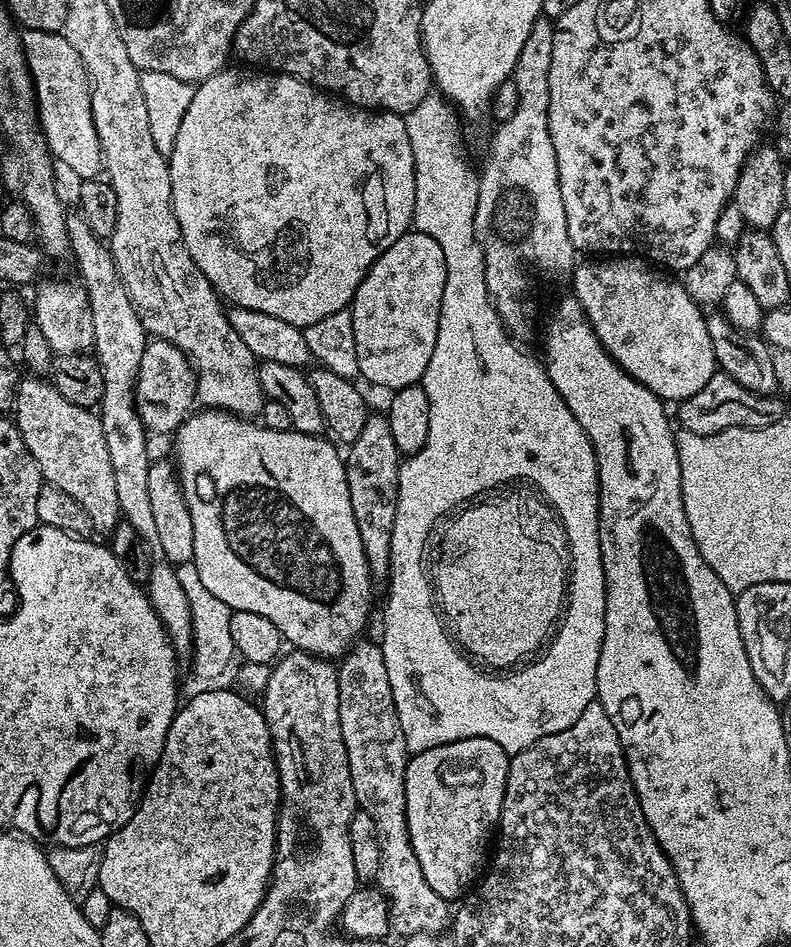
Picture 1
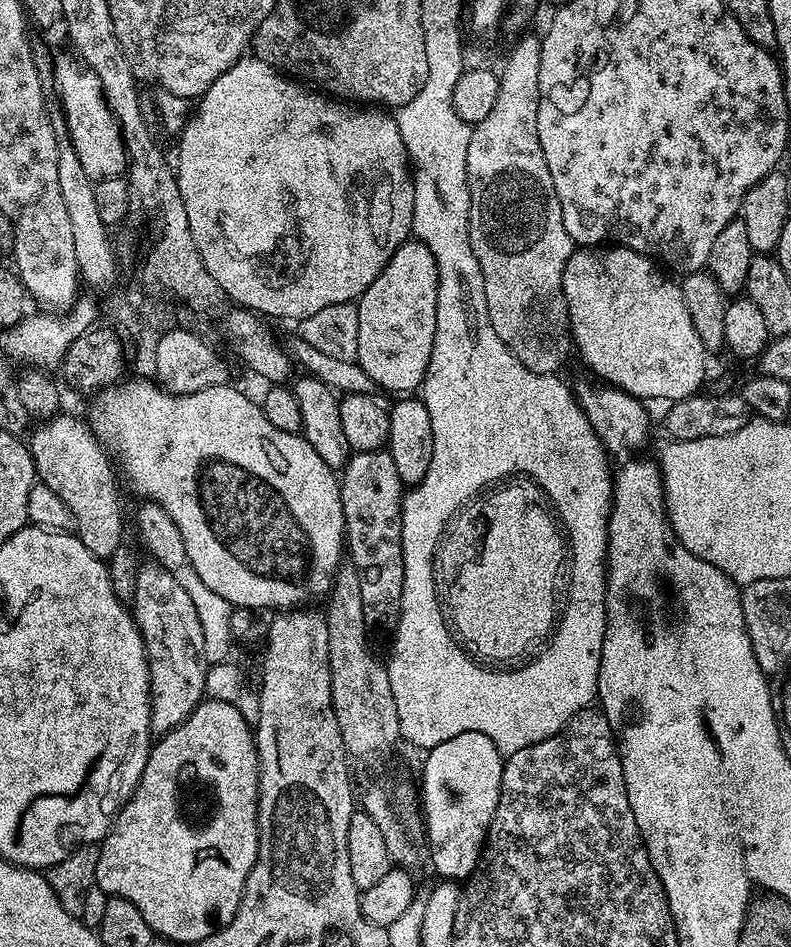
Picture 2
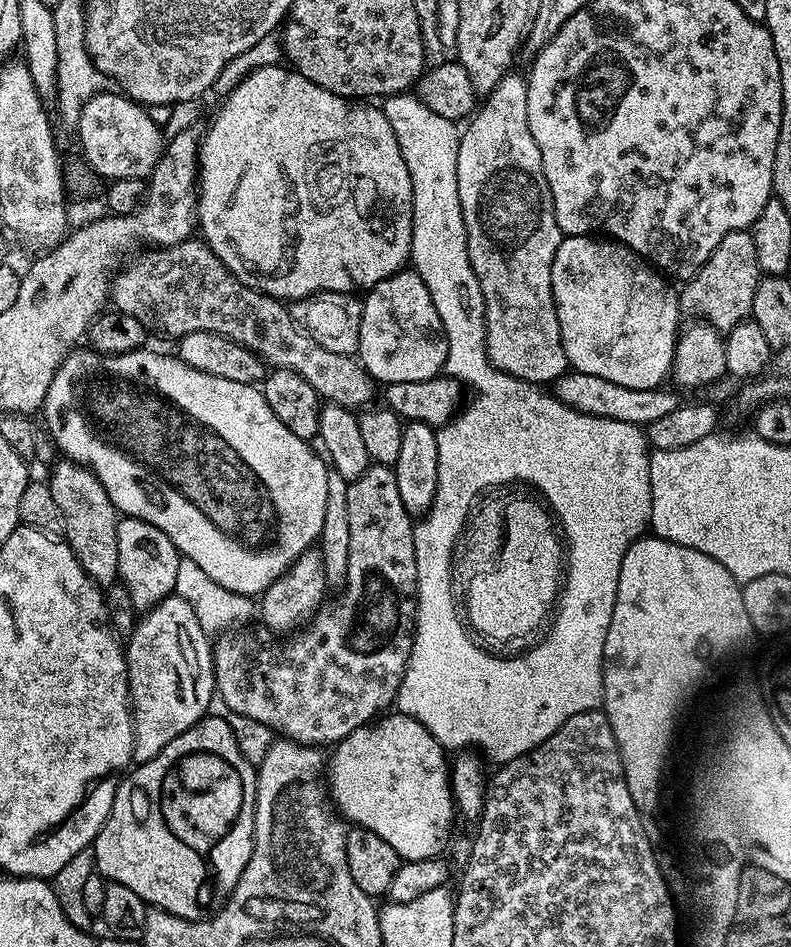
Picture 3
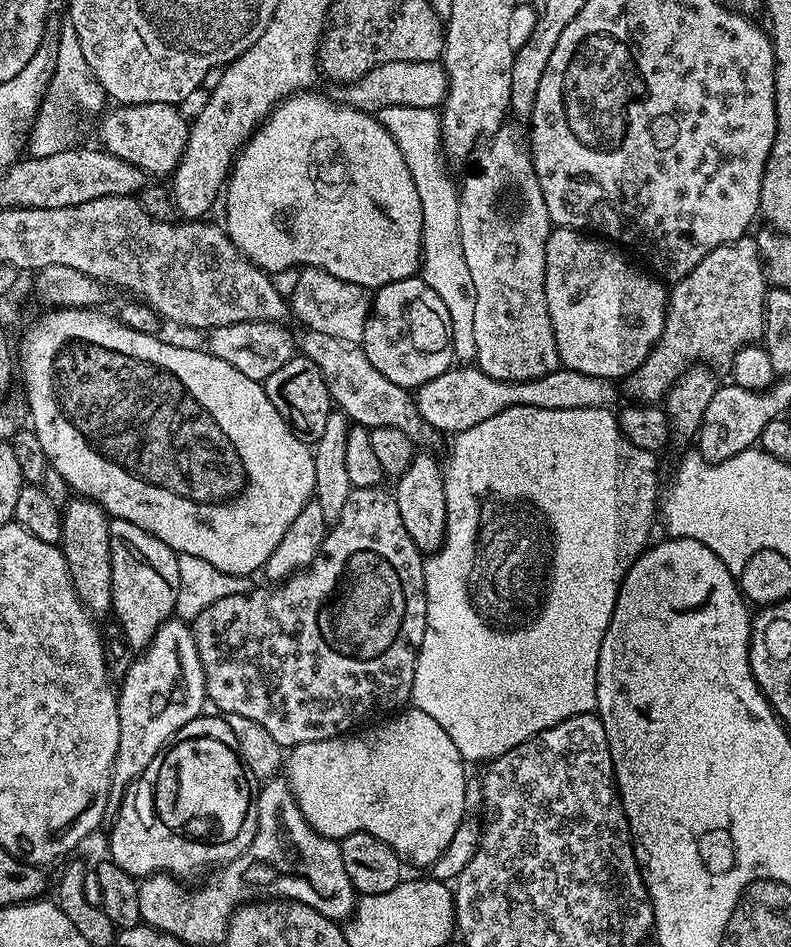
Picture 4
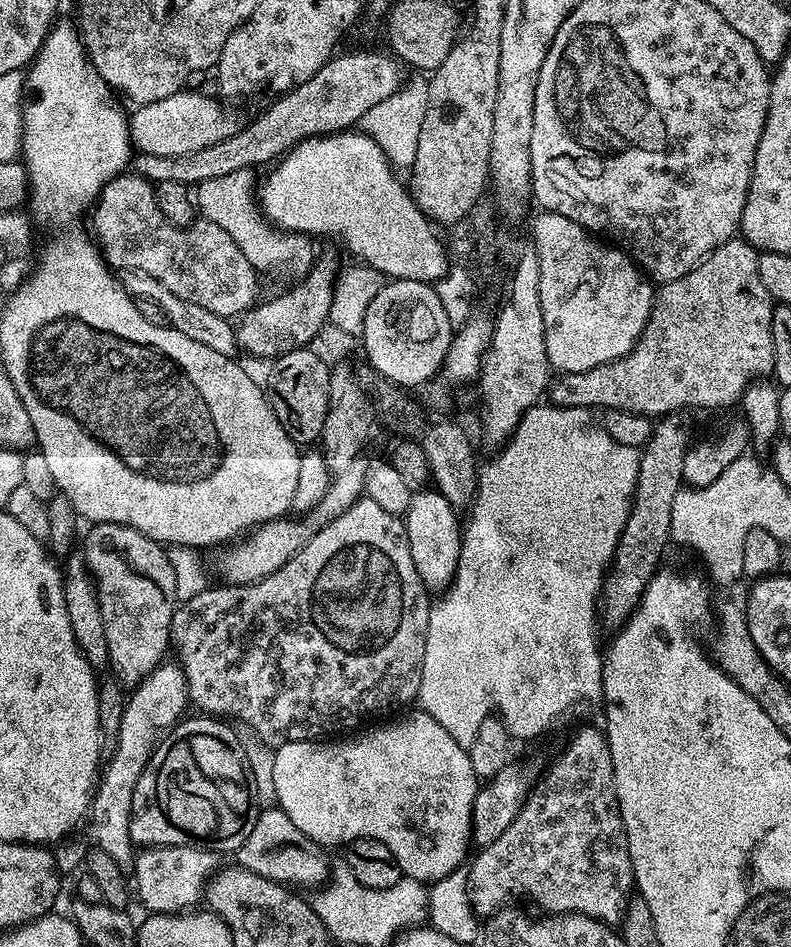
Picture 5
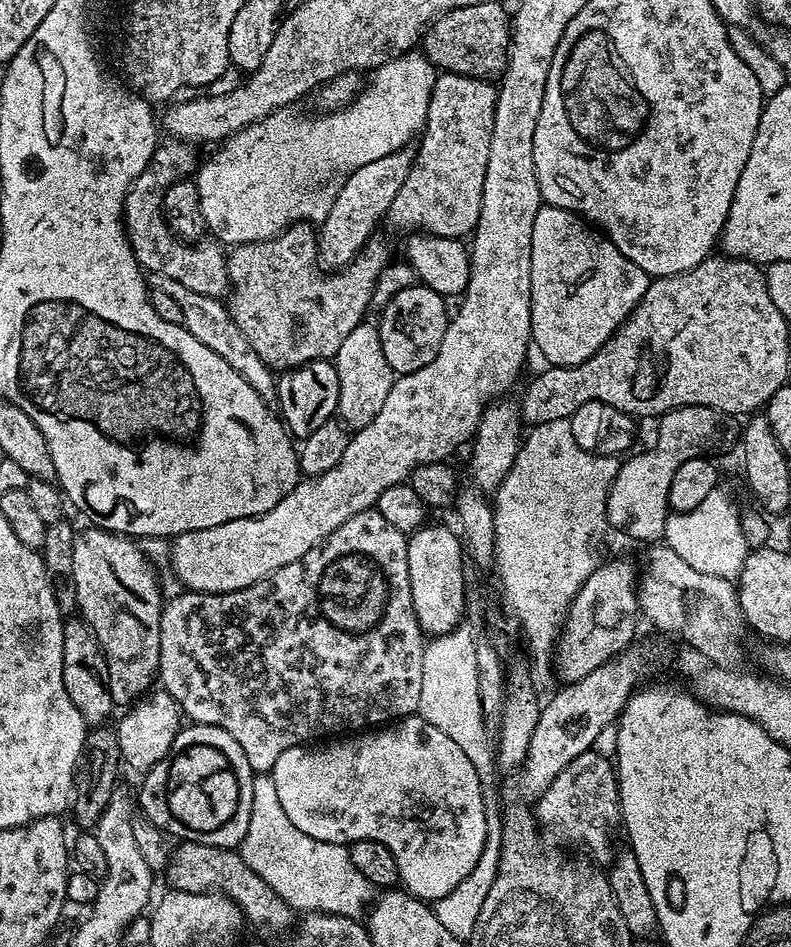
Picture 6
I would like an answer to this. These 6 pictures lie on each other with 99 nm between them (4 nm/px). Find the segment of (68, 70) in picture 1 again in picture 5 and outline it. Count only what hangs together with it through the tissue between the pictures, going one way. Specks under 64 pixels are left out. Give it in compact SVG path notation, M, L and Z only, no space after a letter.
M181 90L170 94L170 98L139 105L136 113L131 113L132 143L140 152L155 156L194 154L194 150L214 146L214 142L222 142L240 131L241 121L236 121L235 116L219 104L219 99L211 100L200 92L188 91Z

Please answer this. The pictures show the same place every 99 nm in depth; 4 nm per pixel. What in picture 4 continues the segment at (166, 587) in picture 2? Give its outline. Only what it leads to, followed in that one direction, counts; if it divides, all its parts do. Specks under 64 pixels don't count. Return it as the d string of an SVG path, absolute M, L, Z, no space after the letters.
M169 618L133 659L130 670L118 684L118 754L114 754L109 805L123 801L126 789L154 762L158 750L186 722L201 715L205 703L204 671L191 627L179 618Z

